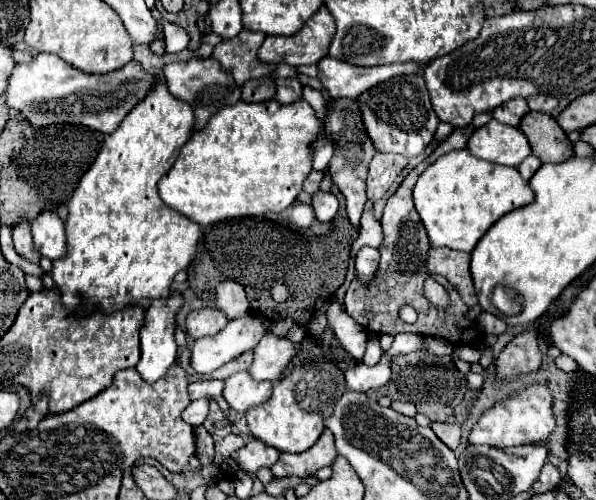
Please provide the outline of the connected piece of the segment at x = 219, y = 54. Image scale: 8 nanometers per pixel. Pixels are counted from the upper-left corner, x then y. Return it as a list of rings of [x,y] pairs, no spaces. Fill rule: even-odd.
[[[242,30],[232,40],[222,40],[214,48],[214,58],[220,62],[222,70],[232,74],[234,82],[242,86],[250,78],[264,78],[272,76],[276,66],[264,64],[258,58],[258,48],[262,46],[266,34],[264,32],[250,32]]]

